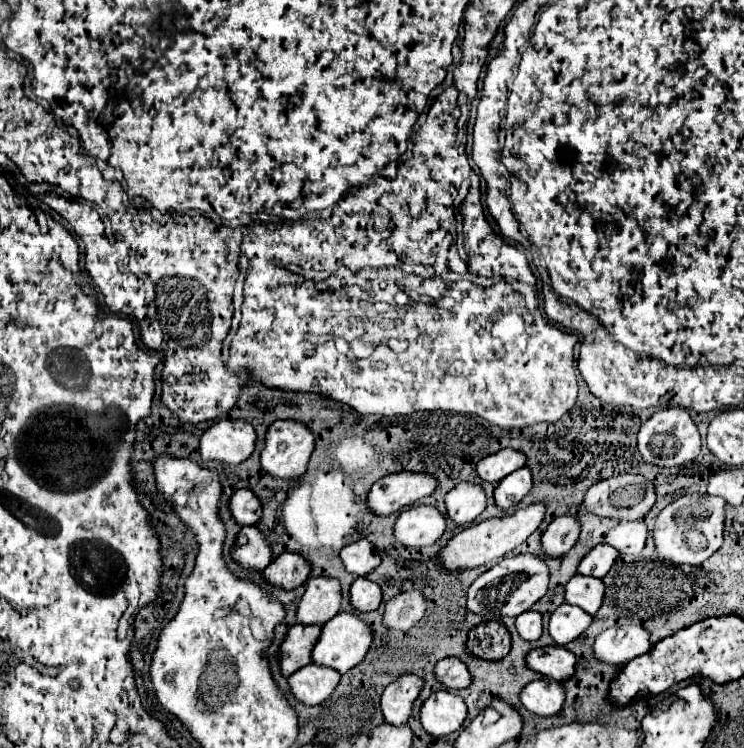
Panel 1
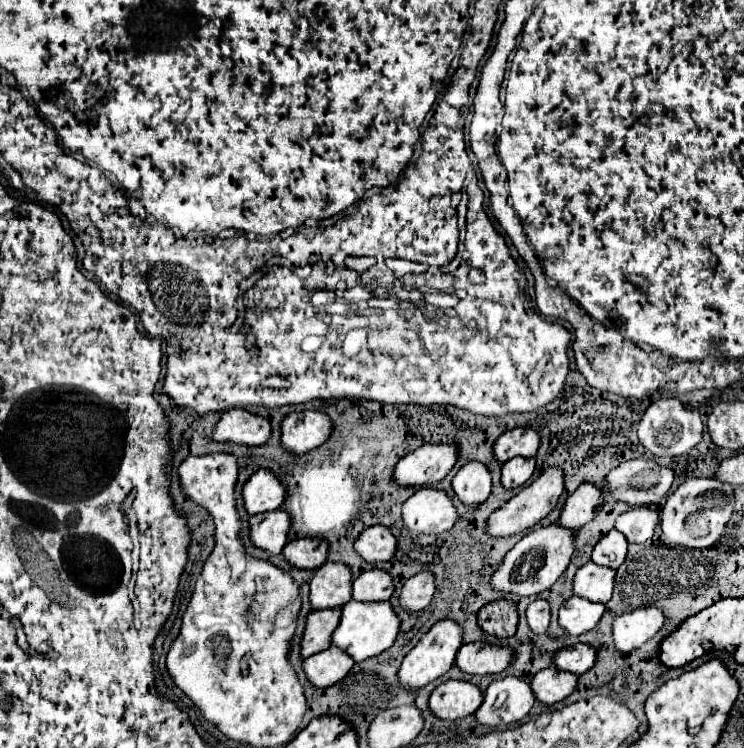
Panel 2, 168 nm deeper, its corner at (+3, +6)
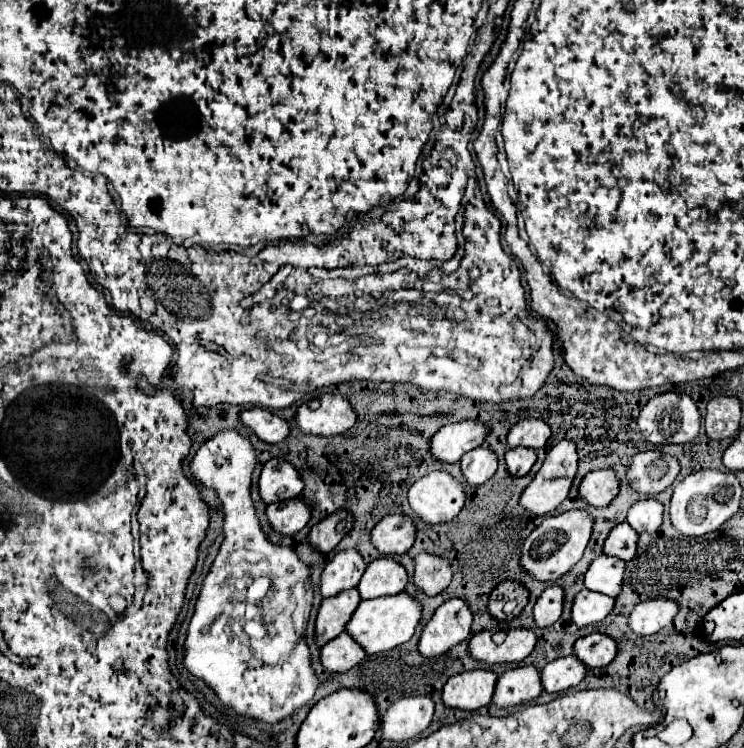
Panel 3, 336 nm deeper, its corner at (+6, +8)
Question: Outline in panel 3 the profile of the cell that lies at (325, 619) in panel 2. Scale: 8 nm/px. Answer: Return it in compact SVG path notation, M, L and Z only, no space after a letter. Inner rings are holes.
M349 589L337 597L323 599L315 623L319 647L323 647L327 641L335 639L345 631L345 625L349 623L349 617L355 613L359 603L361 603L361 595L357 593L357 589Z

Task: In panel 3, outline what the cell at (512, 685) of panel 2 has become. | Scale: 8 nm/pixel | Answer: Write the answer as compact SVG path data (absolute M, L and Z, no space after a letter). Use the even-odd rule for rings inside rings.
M533 665L509 669L499 677L491 703L495 707L511 707L533 701L543 693L543 685L539 679L541 673Z

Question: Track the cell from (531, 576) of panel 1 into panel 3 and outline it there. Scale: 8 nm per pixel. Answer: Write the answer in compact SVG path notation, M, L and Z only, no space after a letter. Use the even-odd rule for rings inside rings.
M571 509L543 519L523 543L521 567L537 581L555 581L567 573L581 557L593 531L593 517L585 509Z

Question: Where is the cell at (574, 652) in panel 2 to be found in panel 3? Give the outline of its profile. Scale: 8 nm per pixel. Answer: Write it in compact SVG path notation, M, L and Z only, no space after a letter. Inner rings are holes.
M591 633L575 641L575 655L585 661L589 669L593 667L605 667L609 665L617 655L617 645L613 643L613 637L603 633Z

